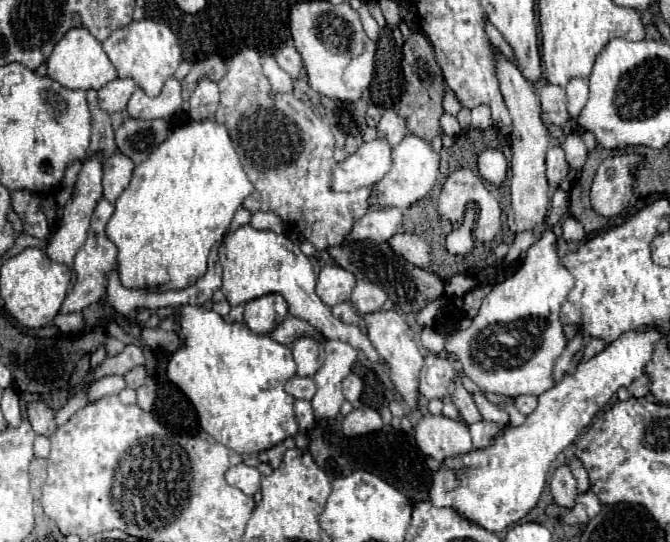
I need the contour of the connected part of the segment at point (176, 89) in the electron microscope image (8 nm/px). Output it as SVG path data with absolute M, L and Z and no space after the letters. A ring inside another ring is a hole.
M170 78L162 92L154 98L146 96L144 90L136 88L134 94L128 100L128 114L132 118L142 118L142 120L154 120L154 118L170 118L176 114L182 106L182 88L176 78Z

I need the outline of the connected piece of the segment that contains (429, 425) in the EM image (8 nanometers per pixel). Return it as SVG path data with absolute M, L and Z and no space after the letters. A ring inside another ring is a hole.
M424 416L418 422L414 436L418 448L438 462L454 458L454 454L466 454L466 450L472 450L468 428L462 422L450 420L446 416Z

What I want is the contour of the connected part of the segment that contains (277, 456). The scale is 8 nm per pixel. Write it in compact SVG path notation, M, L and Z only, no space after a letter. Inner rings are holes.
M288 438L288 440L284 440L282 444L278 444L278 446L270 448L270 450L260 452L260 454L258 454L258 458L260 458L260 462L266 462L266 464L270 464L272 468L278 468L278 466L280 466L280 462L282 462L284 452L286 452L288 448L292 448L292 446L294 446L294 440L292 440L292 438Z

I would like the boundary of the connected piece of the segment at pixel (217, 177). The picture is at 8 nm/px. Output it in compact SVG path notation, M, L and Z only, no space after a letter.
M212 120L192 122L174 130L148 160L134 168L132 180L114 202L114 214L106 224L106 236L118 248L118 276L122 286L150 292L182 290L194 284L206 272L210 248L228 232L234 212L242 200L254 192L252 182L244 174L238 154L232 146L224 124Z

